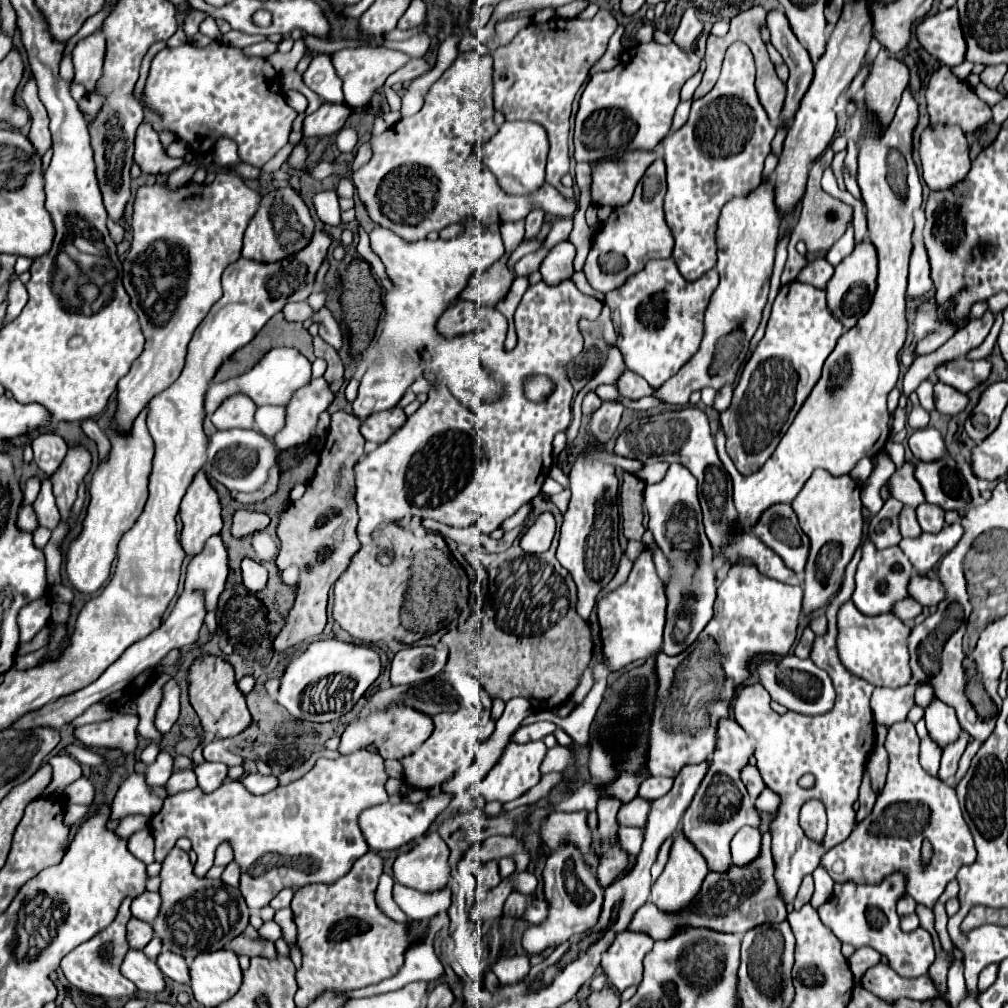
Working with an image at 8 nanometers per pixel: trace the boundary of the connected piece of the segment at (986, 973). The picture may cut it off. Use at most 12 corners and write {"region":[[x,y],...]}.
{"region":[[999,964],[983,969],[978,979],[980,992],[996,980]]}

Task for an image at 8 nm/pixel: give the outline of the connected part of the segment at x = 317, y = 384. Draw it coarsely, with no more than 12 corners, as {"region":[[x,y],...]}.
{"region":[[324,377],[310,379],[286,405],[280,451],[306,443],[334,401]]}

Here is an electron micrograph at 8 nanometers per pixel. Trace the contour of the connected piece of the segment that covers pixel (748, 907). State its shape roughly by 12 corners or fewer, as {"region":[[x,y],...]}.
{"region":[[770,833],[754,863],[710,871],[686,911],[636,911],[628,929],[746,933],[786,919]]}

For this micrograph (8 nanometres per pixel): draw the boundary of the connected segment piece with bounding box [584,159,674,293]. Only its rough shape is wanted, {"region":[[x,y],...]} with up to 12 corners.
{"region":[[654,161],[630,203],[592,237],[588,283],[614,291],[668,259],[666,169]]}

